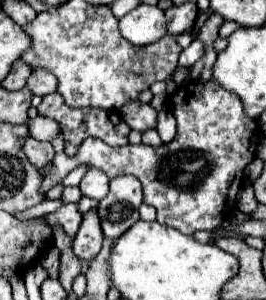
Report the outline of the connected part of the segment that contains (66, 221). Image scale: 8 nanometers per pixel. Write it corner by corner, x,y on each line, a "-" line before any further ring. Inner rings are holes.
65,204
65,206
61,206
57,212
47,214
47,224
49,224
49,226
53,226
53,224
63,226
65,234
73,238
73,236
77,234
79,226
81,226
81,218
83,218
83,214
79,212
77,204

